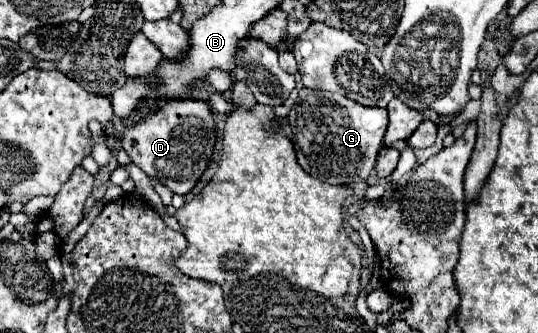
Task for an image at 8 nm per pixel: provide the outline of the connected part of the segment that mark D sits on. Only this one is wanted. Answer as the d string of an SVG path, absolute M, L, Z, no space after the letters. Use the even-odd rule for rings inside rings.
M169 100L143 122L127 128L121 142L123 150L131 156L131 162L137 164L151 180L159 180L173 194L187 196L201 180L209 160L213 158L217 142L213 112L203 100Z

